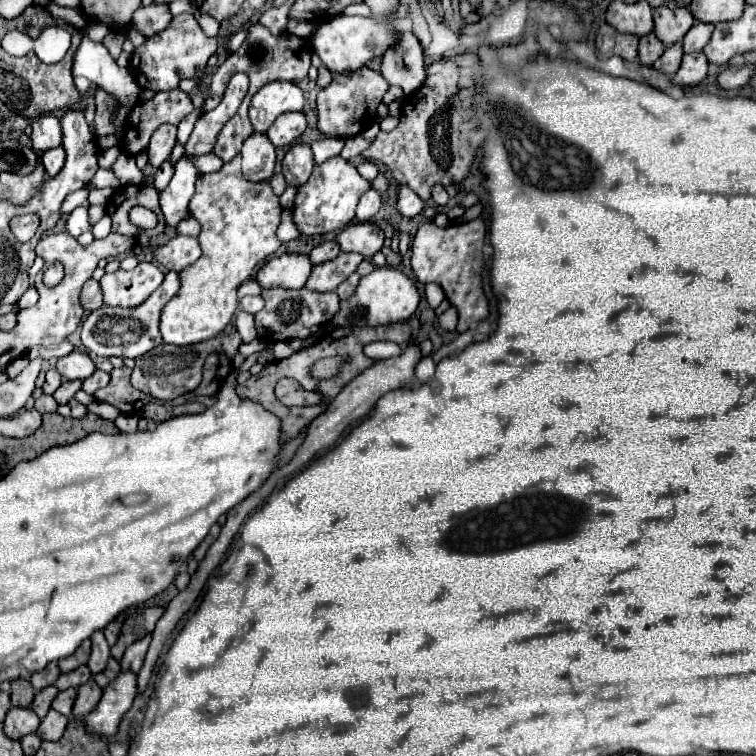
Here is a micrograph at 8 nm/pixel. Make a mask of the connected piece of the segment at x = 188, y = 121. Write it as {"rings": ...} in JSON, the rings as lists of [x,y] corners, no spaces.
{"rings":[[[194,109],[194,113],[186,115],[186,117],[180,121],[180,125],[178,125],[178,143],[180,143],[180,145],[186,145],[190,133],[192,133],[192,129],[194,129],[194,123],[196,123],[196,119],[198,119],[200,115],[202,115],[202,111],[200,111],[200,109]]]}

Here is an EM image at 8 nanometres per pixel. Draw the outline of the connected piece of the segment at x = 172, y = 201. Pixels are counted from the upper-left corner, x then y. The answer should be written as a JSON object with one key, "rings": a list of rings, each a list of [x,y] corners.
{"rings":[[[188,157],[178,159],[174,169],[172,181],[164,191],[160,191],[160,209],[168,227],[176,227],[188,213],[188,201],[194,195],[194,183],[198,179],[198,169]]]}

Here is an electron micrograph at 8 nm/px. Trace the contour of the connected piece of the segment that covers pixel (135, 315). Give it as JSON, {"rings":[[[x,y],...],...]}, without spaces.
{"rings":[[[168,271],[162,285],[138,307],[108,307],[108,305],[102,305],[100,309],[92,311],[86,321],[82,323],[82,331],[80,331],[80,337],[82,337],[82,345],[90,351],[90,353],[96,353],[96,355],[104,355],[104,357],[130,357],[130,359],[136,359],[144,353],[148,353],[150,349],[158,347],[162,343],[162,337],[160,337],[160,331],[158,331],[158,319],[160,319],[160,311],[162,307],[176,295],[176,291],[180,289],[180,281],[178,281],[178,273],[174,271]]]}

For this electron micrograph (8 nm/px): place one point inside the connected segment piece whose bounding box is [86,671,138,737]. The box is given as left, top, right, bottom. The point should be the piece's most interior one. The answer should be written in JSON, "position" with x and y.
{"position":[118,696]}

